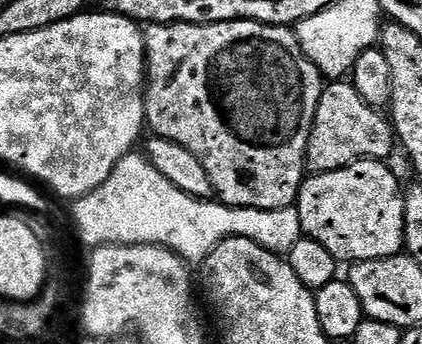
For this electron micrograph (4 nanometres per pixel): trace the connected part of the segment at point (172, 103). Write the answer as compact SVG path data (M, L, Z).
M218 21L208 25L177 23L176 25L148 25L143 29L143 38L147 48L147 87L145 90L146 128L154 136L164 137L173 143L181 143L185 151L197 155L201 167L213 183L215 197L224 205L233 209L264 209L273 211L281 207L295 205L299 200L299 189L305 180L307 169L307 144L317 115L317 103L323 94L325 78L318 67L301 51L294 28L286 25L262 25L260 21Z

